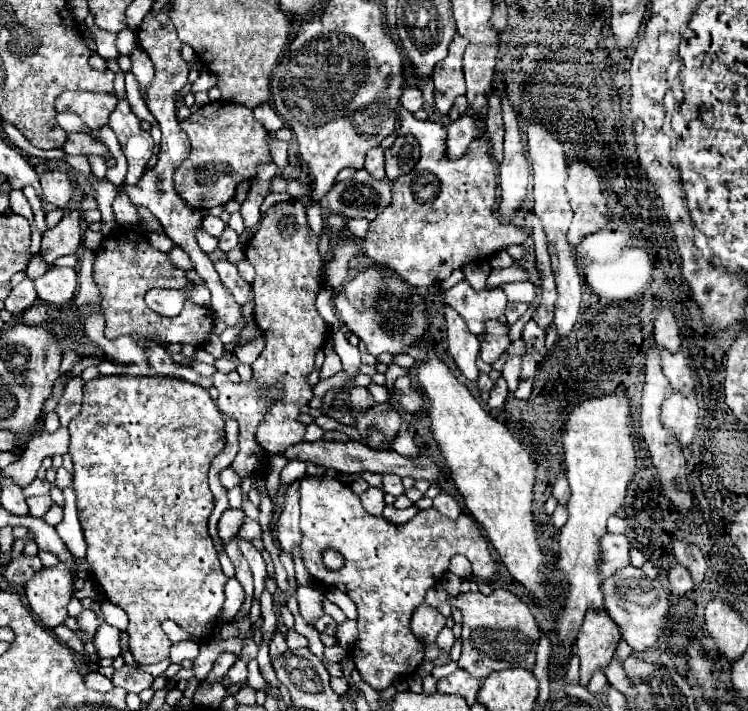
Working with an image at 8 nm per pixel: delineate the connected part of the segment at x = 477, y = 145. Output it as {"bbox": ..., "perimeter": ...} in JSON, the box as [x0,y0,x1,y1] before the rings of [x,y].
{"bbox":[365,108,525,288],"perimeter":[[[405,108],[397,110],[401,120],[399,134],[409,132],[421,144],[417,170],[393,182],[393,200],[371,224],[365,236],[365,254],[405,278],[413,288],[433,286],[447,278],[455,268],[469,262],[491,258],[511,244],[525,244],[525,230],[513,220],[497,216],[497,172],[491,146],[485,138],[475,140],[459,158],[447,158],[447,132],[439,122],[417,120]]]}

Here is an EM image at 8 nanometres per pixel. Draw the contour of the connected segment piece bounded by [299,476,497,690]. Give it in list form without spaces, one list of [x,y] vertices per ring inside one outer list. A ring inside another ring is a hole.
[[[303,476],[301,478],[301,554],[305,568],[319,584],[333,584],[343,582],[347,596],[357,606],[357,630],[359,638],[355,646],[349,650],[349,658],[353,660],[357,672],[361,678],[373,688],[373,690],[385,690],[395,680],[409,678],[417,672],[417,668],[425,660],[425,646],[413,636],[409,624],[411,616],[417,606],[423,604],[423,598],[431,586],[435,586],[441,576],[449,570],[449,560],[455,554],[463,554],[469,558],[473,566],[473,574],[481,580],[493,578],[497,572],[497,564],[491,558],[489,552],[489,540],[483,536],[481,526],[469,516],[461,514],[457,520],[445,520],[435,508],[421,510],[415,518],[411,518],[405,524],[391,524],[383,516],[367,514],[359,502],[359,496],[353,494],[353,490],[331,476]],[[331,548],[343,556],[343,568],[339,570],[327,570],[323,564],[323,552]]]

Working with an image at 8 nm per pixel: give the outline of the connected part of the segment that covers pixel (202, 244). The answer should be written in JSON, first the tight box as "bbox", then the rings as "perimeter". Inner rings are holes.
{"bbox":[195,224,217,252],"perimeter":[[[201,224],[195,228],[195,240],[197,240],[197,244],[199,244],[199,248],[203,250],[203,252],[215,252],[217,250],[217,238],[213,238],[213,236],[209,236],[203,228],[201,228]]]}

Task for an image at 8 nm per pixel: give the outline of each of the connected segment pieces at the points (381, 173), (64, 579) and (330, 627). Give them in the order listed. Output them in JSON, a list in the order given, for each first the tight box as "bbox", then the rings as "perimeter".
[{"bbox":[365,146,385,180],"perimeter":[[[377,146],[373,150],[367,152],[367,160],[365,160],[365,170],[373,176],[383,180],[385,178],[385,168],[383,168],[383,148]]]},{"bbox":[25,562,73,630],"perimeter":[[[63,562],[41,568],[27,584],[25,596],[39,620],[53,630],[67,618],[67,604],[73,598],[73,574]]]},{"bbox":[313,614,337,634],"perimeter":[[[323,614],[319,620],[315,620],[313,622],[313,628],[317,630],[317,632],[327,632],[327,634],[335,634],[335,630],[337,630],[337,622],[331,618],[331,616],[327,616],[327,614]]]}]

